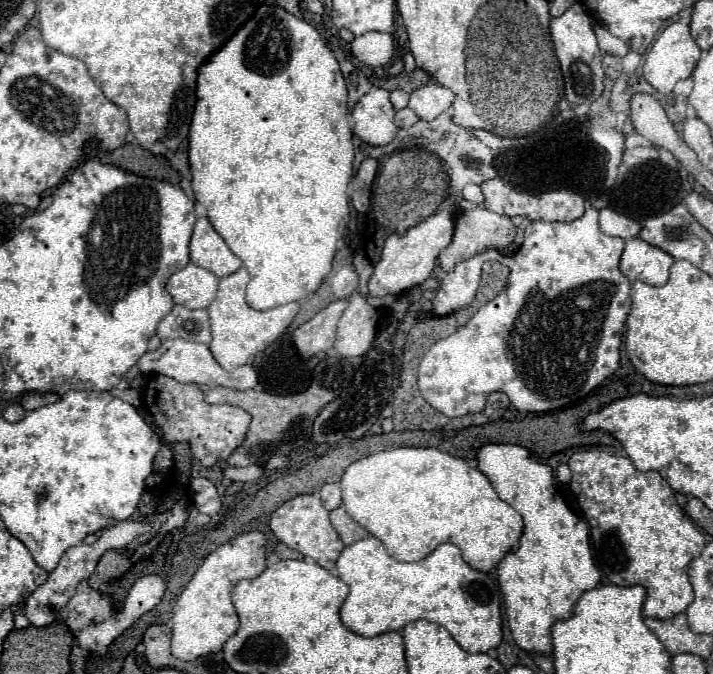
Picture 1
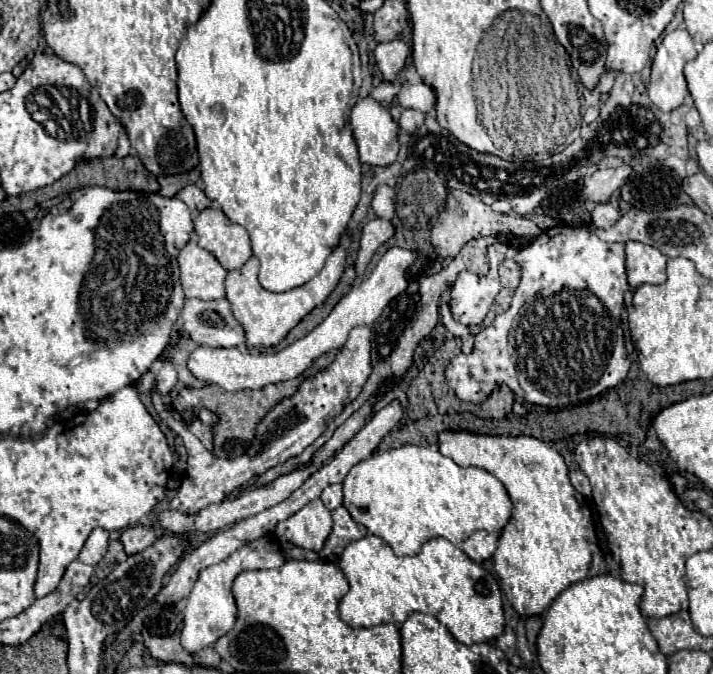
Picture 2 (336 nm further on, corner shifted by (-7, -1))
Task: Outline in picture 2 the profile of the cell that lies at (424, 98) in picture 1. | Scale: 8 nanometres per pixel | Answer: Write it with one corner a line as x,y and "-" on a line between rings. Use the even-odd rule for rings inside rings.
405,81
397,93
397,99
399,99
399,105
405,109
415,109
421,113
435,109
435,93
423,81
419,81
419,83

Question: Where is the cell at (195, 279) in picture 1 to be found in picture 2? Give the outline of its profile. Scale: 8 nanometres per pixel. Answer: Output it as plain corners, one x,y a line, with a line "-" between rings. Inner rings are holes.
191,239
179,253
181,287
185,297
197,297
203,301
225,297
225,277
227,271
207,249
199,247

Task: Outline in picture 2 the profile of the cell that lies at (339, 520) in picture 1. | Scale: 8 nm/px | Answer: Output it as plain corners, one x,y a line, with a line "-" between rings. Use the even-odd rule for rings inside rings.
339,507
339,509
333,511
333,531
327,537
327,541
325,541
323,549
319,551
319,555
327,563
337,563
343,549
351,541
357,541
357,539
361,539
365,535
367,535
367,529
363,525
355,523
345,507

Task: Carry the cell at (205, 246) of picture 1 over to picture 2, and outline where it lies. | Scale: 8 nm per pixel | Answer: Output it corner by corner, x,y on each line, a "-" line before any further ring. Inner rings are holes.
207,207
197,215
195,235
199,245
211,251
227,271
243,267
253,255
247,231
229,221
221,209

